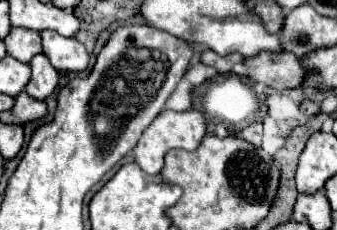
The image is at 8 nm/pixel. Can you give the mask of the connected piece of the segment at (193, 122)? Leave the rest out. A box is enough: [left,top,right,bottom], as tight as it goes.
[133,109,205,175]

